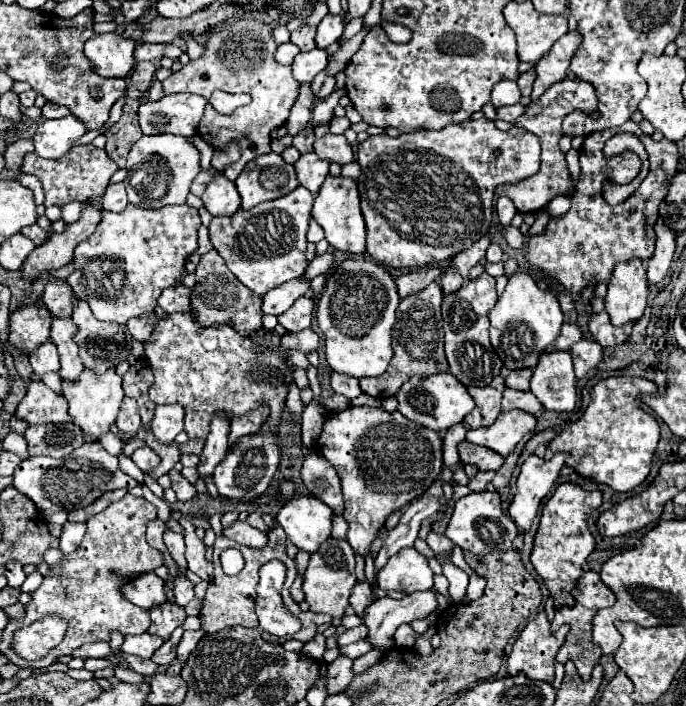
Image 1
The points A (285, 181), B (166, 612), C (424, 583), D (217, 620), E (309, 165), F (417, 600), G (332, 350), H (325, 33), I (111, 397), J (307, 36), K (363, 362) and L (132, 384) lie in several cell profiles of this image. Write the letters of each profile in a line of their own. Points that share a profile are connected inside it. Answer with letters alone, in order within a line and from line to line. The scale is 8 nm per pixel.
A
B
C
D
E
F
G K
H
I
J
L

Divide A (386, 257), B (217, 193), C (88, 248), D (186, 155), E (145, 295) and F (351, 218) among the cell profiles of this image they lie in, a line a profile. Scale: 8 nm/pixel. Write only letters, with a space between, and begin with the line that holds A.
A
B
C E
D
F

